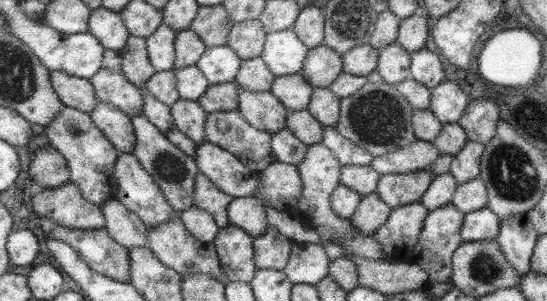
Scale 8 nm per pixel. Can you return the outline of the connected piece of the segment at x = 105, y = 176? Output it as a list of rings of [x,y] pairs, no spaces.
[[[66,106],[60,115],[45,128],[49,143],[67,160],[72,181],[81,189],[87,200],[102,208],[117,194],[116,162],[120,152],[116,145],[96,125],[90,113]]]

